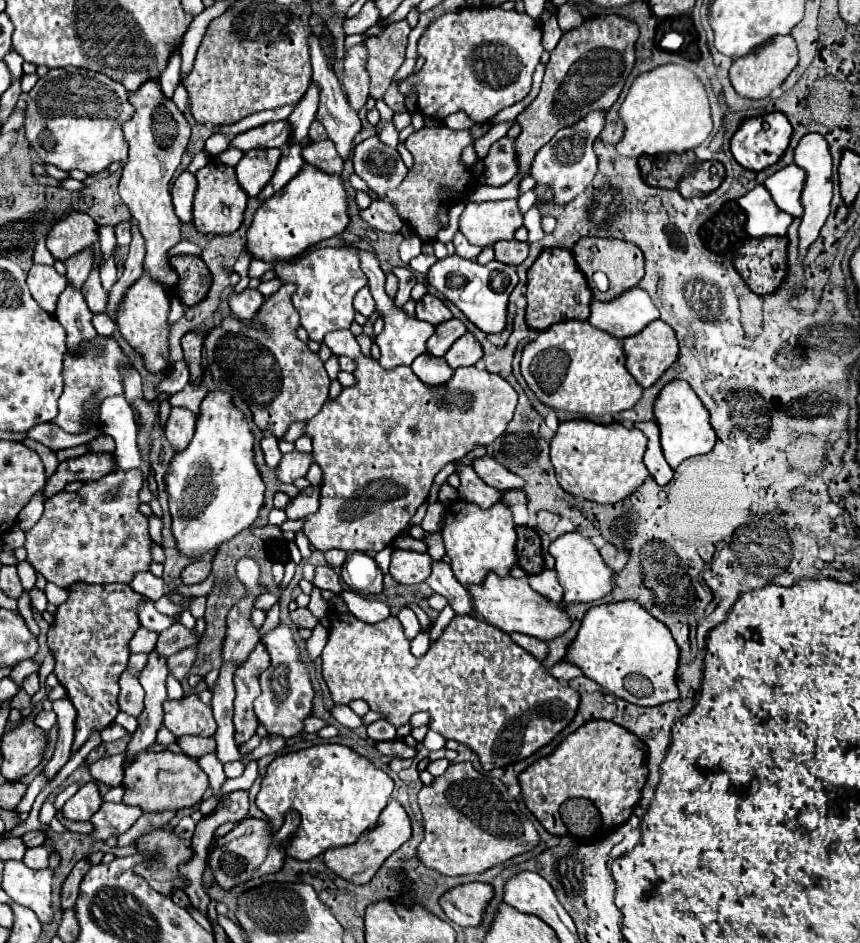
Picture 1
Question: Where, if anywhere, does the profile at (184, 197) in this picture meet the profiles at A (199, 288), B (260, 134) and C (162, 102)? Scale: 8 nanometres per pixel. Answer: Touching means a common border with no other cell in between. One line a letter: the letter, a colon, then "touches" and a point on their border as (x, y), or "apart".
A: apart
B: apart
C: touches (173, 206)

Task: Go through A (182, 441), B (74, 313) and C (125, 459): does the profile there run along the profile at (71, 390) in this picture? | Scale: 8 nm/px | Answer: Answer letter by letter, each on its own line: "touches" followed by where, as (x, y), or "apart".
A: apart
B: touches (80, 346)
C: touches (107, 396)

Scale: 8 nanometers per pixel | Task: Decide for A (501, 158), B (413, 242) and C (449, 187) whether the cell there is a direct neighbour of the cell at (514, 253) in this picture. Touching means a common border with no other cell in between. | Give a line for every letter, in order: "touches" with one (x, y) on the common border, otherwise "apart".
A: apart
B: apart
C: apart

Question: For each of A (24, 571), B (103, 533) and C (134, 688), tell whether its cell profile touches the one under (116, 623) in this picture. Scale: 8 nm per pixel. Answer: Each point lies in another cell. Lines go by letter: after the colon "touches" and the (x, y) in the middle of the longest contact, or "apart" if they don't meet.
A: apart
B: touches (98, 584)
C: touches (118, 682)

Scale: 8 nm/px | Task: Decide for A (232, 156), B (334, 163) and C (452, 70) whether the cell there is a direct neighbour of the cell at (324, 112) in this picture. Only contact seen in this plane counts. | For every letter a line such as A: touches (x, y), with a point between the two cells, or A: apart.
A: apart
B: touches (336, 149)
C: apart

